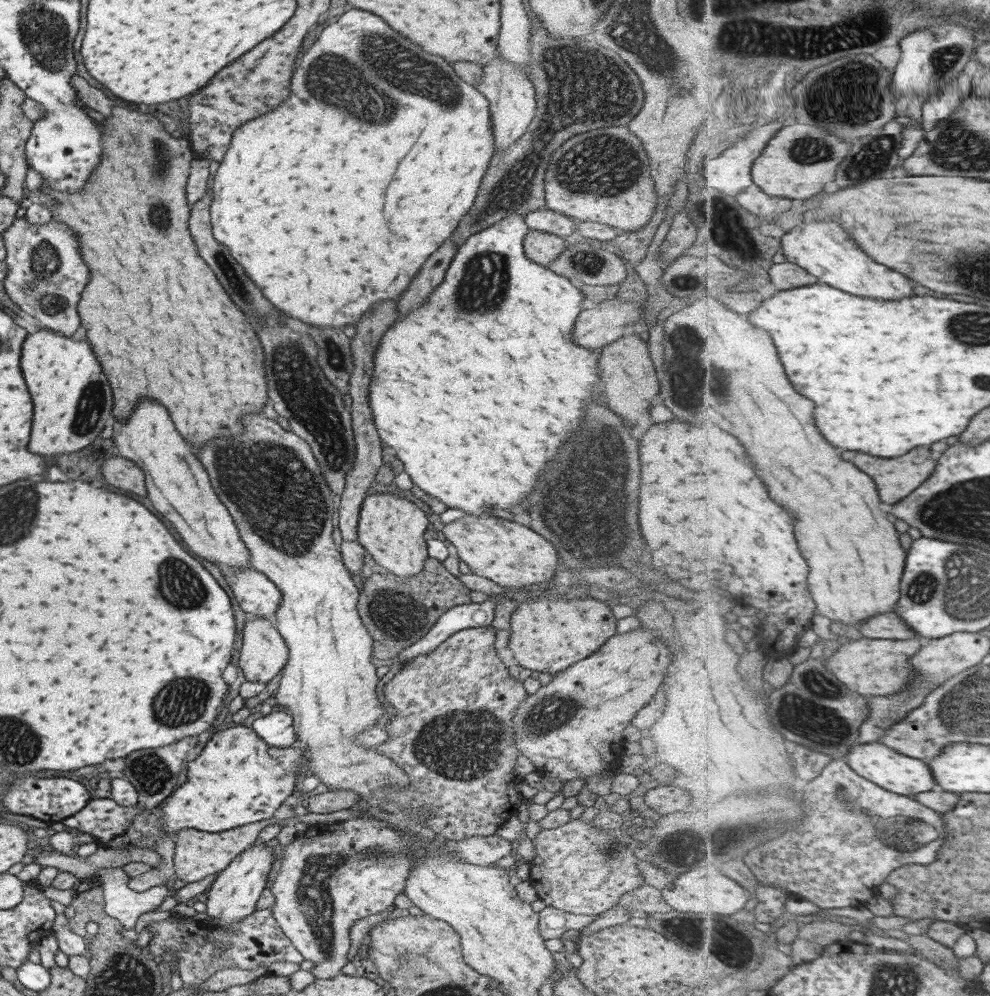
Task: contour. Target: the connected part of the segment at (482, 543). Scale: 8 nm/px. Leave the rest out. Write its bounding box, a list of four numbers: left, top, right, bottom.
[442,514,559,588]

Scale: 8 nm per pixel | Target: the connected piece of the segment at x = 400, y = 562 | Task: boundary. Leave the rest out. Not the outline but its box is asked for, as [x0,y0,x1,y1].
[356,492,427,583]

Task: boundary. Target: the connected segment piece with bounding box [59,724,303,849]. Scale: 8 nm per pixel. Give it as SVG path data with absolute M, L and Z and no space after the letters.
M235 724L233 727L211 733L209 740L204 742L203 748L195 752L199 752L199 754L197 754L197 758L195 758L195 760L191 760L191 762L187 762L187 780L185 780L185 784L183 784L183 786L179 786L179 790L177 790L177 792L173 792L167 800L164 799L160 805L153 807L151 811L145 811L143 807L137 804L134 806L123 807L115 804L115 802L110 800L110 798L96 798L87 802L87 806L81 808L81 810L73 814L73 816L61 819L59 822L65 825L66 828L77 829L78 831L87 833L88 835L93 835L97 840L98 846L122 849L133 849L135 847L151 849L153 842L157 840L157 832L159 832L159 830L163 830L163 832L166 832L168 836L172 838L173 834L175 834L177 830L181 830L181 828L195 828L195 830L203 832L221 832L258 821L267 821L267 819L273 817L275 810L277 810L280 805L285 804L285 800L287 800L288 796L293 793L293 790L295 789L294 784L297 782L294 776L295 772L303 770L302 765L299 764L299 762L303 760L303 752L301 752L298 745L289 746L288 748L273 748L273 746L265 744L265 742L263 742L263 740L259 738L255 732L253 732L251 727L244 727L240 724Z

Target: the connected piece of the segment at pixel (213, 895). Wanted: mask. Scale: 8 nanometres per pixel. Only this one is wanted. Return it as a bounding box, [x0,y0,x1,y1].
[204,842,273,928]

